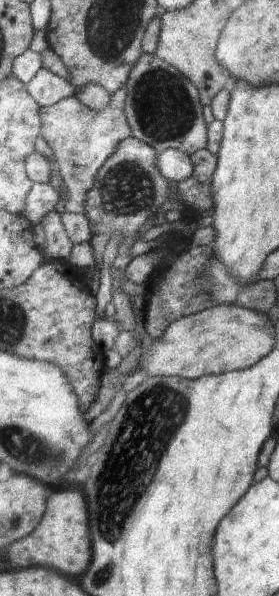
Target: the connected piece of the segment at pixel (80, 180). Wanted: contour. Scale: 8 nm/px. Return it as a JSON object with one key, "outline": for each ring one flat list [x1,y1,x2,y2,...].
{"outline":[[122,86,112,95,108,107,99,112,87,109,74,95,61,99,54,105,42,107,41,137,54,152,58,173,62,177,64,189,67,190,66,212,85,213,87,195,95,185,95,178,98,177,103,163,119,149,122,141,132,137,126,105,127,89]]}

